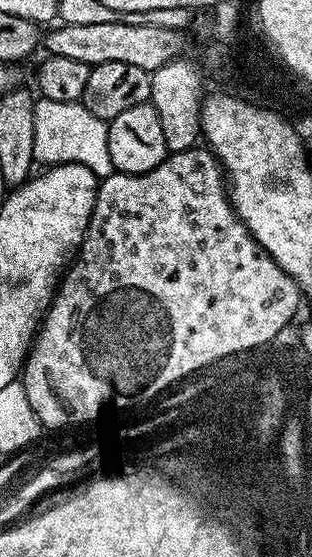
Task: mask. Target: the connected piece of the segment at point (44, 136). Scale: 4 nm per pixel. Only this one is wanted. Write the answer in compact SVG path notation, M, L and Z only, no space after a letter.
M53 99L36 100L33 111L33 155L40 166L81 163L100 179L116 172L109 155L108 122L102 121L80 102L56 103Z

